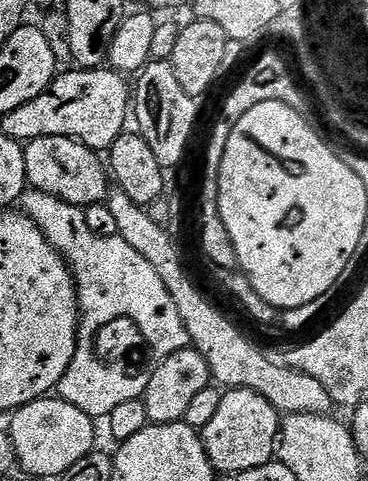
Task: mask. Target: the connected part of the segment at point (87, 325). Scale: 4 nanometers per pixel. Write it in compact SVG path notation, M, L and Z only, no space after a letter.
M28 187L18 202L18 209L39 227L42 235L46 235L46 239L61 253L72 271L72 278L76 280L76 298L80 301L80 334L76 340L74 359L70 359L70 367L66 375L62 375L58 386L59 398L72 403L93 419L108 417L115 409L131 401L139 402L146 391L146 383L150 383L150 375L154 375L162 359L190 345L186 323L182 323L182 315L178 315L178 307L174 307L174 299L170 291L166 291L166 283L162 283L158 271L154 271L150 262L138 255L134 247L125 245L119 237L94 235L81 206L71 205L46 191Z

